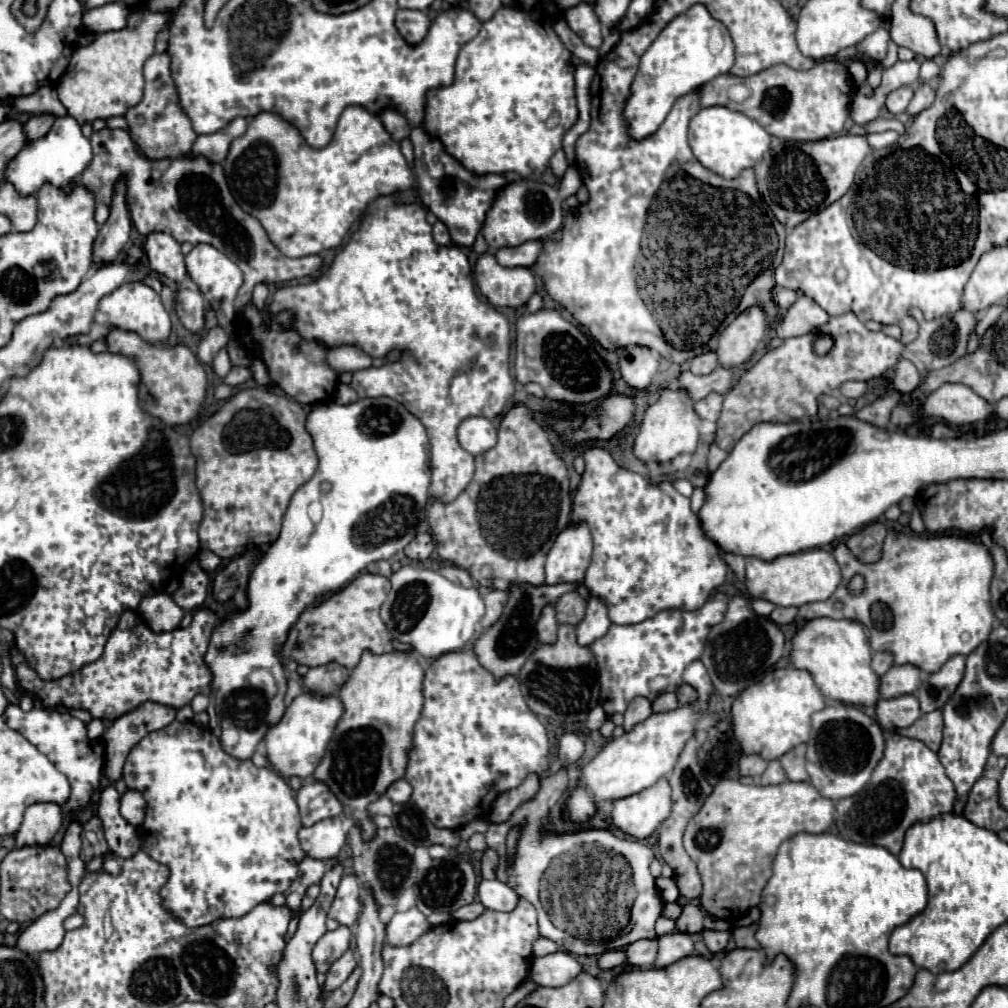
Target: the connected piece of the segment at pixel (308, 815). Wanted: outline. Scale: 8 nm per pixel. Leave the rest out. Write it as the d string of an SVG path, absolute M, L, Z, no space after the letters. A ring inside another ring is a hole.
M307 779L297 791L297 805L301 811L303 825L313 825L325 817L337 817L343 813L343 805L329 793L329 787L323 781Z

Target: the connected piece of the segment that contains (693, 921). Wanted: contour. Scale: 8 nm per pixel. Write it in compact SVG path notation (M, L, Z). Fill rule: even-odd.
M685 905L681 917L677 919L677 929L683 933L703 931L703 911L697 905Z

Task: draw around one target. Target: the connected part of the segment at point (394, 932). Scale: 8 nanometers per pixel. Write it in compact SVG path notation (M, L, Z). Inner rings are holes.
M419 909L399 911L393 915L391 925L387 925L387 941L391 945L409 945L425 931L431 929L431 923Z

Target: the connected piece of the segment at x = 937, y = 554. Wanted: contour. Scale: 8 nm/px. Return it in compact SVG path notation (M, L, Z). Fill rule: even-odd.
M891 529L883 545L883 555L873 565L859 563L845 547L845 543L839 543L831 553L841 567L843 581L831 599L799 607L799 613L795 617L797 629L801 629L807 621L819 617L855 619L867 627L869 643L875 653L891 651L895 655L897 665L911 663L921 667L923 673L935 673L953 655L969 655L981 641L985 641L985 637L989 637L995 621L993 609L989 609L993 557L989 547L985 547L979 539L961 535L917 535ZM853 575L861 575L865 579L865 587L859 595L853 595L847 589L847 583ZM835 601L841 601L843 607L835 609Z

